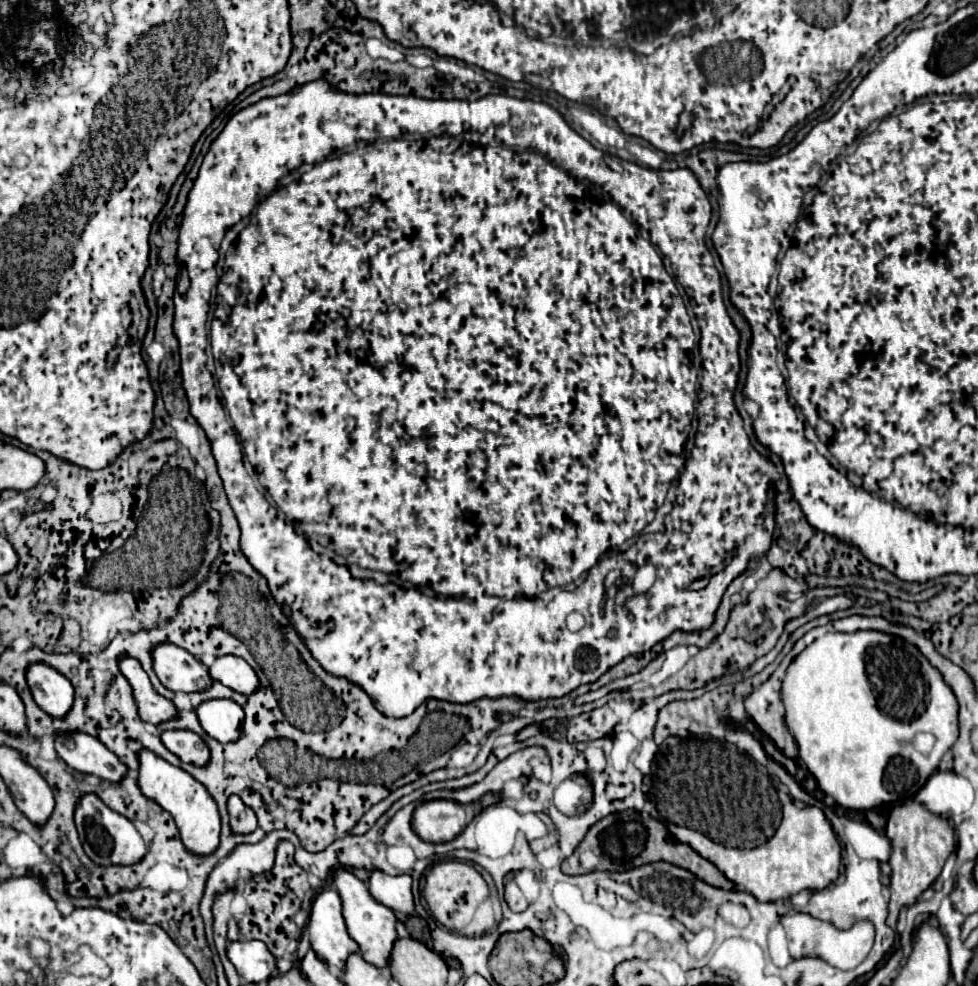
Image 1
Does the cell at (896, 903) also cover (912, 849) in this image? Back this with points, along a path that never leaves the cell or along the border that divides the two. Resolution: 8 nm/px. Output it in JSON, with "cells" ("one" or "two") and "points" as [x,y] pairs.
{"cells":"one","points":[[913,878]]}

